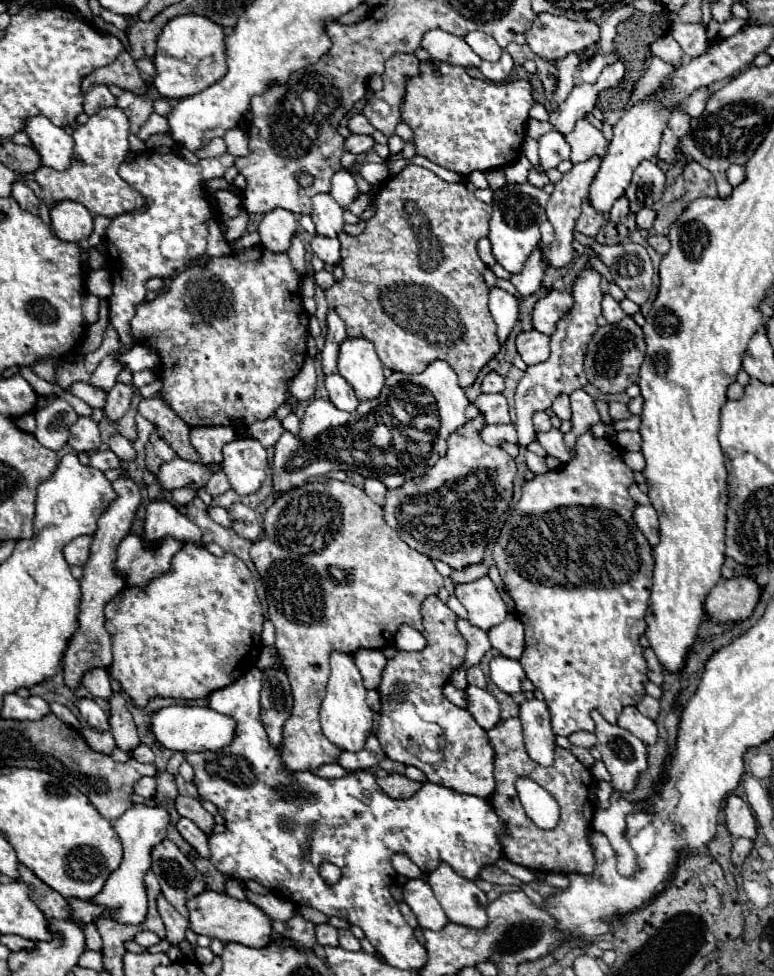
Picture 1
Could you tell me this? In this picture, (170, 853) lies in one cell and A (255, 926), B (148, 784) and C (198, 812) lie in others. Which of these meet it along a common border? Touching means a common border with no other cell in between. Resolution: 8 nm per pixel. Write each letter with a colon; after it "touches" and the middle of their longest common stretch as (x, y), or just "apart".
A: touches (187, 900)
B: apart
C: apart

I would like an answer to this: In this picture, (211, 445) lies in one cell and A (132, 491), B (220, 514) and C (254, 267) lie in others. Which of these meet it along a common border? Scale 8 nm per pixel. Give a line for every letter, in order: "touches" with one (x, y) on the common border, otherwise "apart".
A: apart
B: apart
C: touches (213, 426)

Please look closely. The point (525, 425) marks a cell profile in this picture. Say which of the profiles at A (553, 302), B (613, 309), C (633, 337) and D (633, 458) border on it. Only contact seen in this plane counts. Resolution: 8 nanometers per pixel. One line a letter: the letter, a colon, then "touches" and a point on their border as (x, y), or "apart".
A: touches (565, 312)
B: touches (600, 304)
C: touches (585, 355)
D: apart

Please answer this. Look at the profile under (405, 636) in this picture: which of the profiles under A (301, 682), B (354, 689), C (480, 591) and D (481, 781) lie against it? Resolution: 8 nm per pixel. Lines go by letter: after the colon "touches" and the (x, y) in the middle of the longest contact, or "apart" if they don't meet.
A: touches (402, 625)
B: apart
C: apart
D: touches (416, 650)

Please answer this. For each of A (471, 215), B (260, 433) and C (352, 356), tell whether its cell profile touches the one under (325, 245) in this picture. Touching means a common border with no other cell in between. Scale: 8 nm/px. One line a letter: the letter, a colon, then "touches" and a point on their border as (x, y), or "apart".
A: touches (340, 247)
B: apart
C: apart

